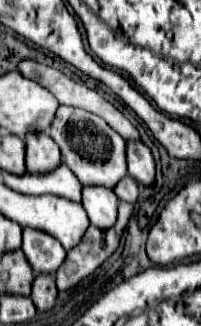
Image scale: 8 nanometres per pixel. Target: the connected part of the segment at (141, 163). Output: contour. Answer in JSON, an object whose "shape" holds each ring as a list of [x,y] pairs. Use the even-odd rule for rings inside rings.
{"shape":[[[126,142],[126,162],[128,162],[128,174],[136,178],[142,184],[154,182],[154,158],[150,154],[150,148],[144,142]]]}

